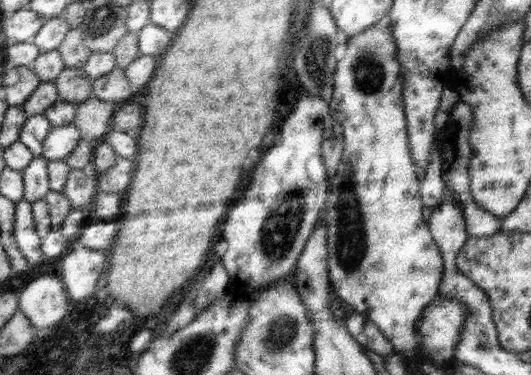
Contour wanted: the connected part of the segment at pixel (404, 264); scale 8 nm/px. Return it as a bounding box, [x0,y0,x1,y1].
[323,24,444,357]

